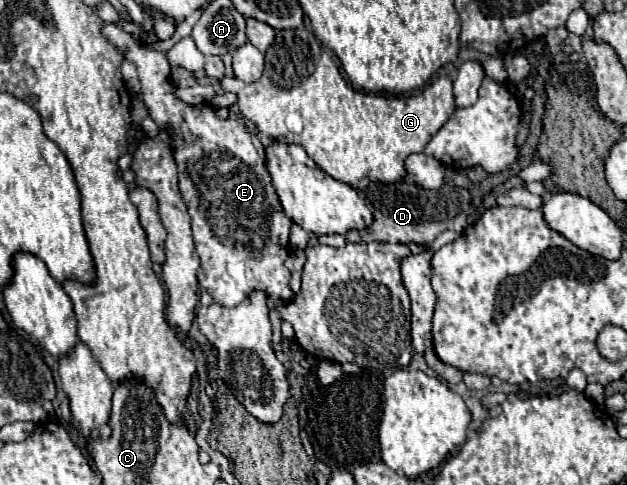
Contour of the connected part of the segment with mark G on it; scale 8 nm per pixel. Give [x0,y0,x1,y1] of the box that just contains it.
[221,40,455,188]

